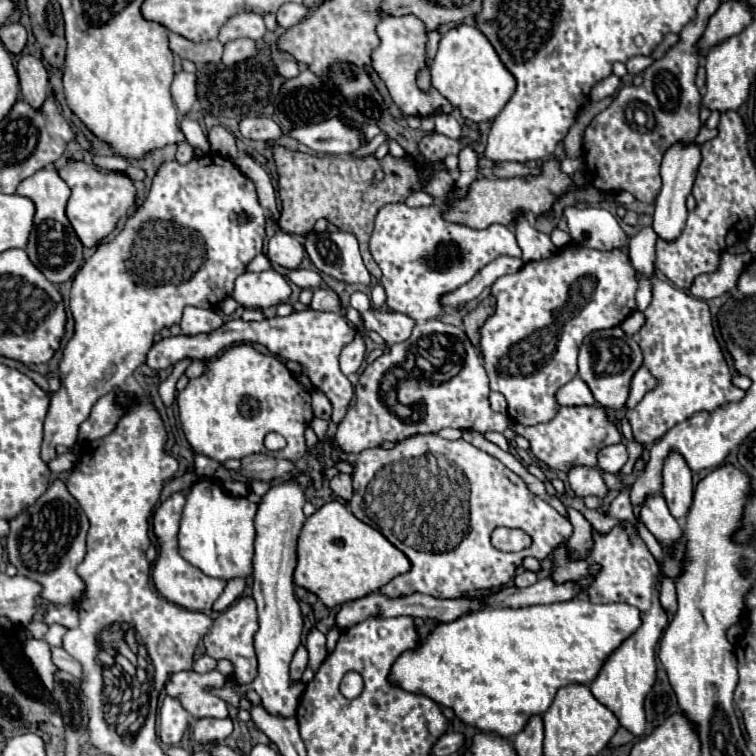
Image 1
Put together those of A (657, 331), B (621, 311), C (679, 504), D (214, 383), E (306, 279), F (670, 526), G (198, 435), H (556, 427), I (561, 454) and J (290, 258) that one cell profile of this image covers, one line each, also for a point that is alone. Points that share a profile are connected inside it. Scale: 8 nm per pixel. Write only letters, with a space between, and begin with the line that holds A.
A
B
C
D G
E
F
H I
J

